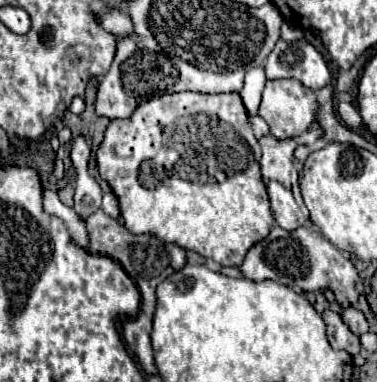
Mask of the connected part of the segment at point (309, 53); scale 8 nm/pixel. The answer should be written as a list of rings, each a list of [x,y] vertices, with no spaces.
[[[280,39],[274,51],[268,55],[264,67],[268,79],[292,77],[298,79],[304,87],[310,87],[312,91],[328,85],[332,77],[324,55],[306,39],[294,43]]]

